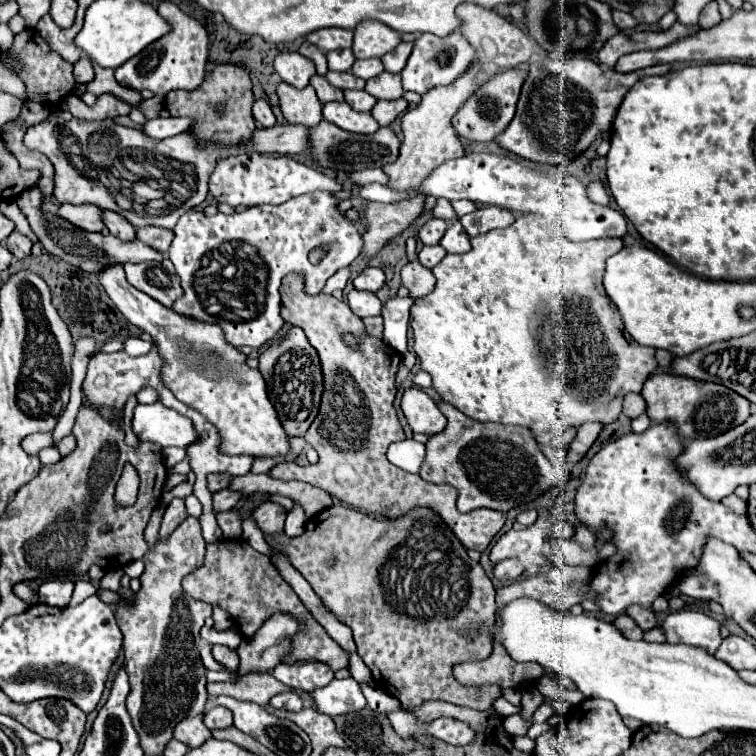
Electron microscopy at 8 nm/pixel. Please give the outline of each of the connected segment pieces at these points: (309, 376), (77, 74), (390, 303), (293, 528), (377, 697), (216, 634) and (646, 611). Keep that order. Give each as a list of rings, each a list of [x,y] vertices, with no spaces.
[[[290,328],[290,332],[284,336],[284,340],[276,340],[268,350],[260,354],[260,366],[266,380],[266,392],[276,408],[276,414],[286,430],[288,436],[304,436],[310,428],[312,420],[318,414],[320,396],[322,396],[322,370],[318,362],[316,350],[312,350],[310,342],[306,340],[304,332],[300,328]]]
[[[82,56],[80,62],[74,64],[74,78],[76,78],[76,82],[80,82],[80,84],[88,84],[88,82],[94,80],[92,62],[90,62],[86,56]]]
[[[392,296],[382,306],[382,318],[384,318],[384,342],[396,348],[398,352],[406,352],[406,330],[410,320],[410,308],[414,304],[412,296],[400,298]]]
[[[294,502],[292,510],[288,512],[288,518],[286,518],[286,526],[284,526],[284,532],[294,538],[294,536],[300,536],[304,532],[304,524],[306,524],[306,514],[302,510],[302,506],[298,502]]]
[[[360,684],[360,688],[362,688],[362,694],[366,698],[368,708],[380,710],[382,714],[388,714],[388,710],[398,710],[400,708],[400,702],[396,698],[390,698],[382,690],[374,690],[374,688],[366,686],[366,684]]]
[[[205,625],[200,630],[200,636],[212,645],[221,644],[233,650],[236,650],[242,642],[242,636],[236,630],[217,631],[213,627]]]
[[[630,606],[628,610],[626,610],[626,614],[630,616],[630,618],[634,618],[636,620],[636,624],[646,632],[646,630],[652,630],[652,628],[656,628],[658,626],[658,622],[656,622],[656,614],[650,610],[650,608],[642,608],[642,606]]]

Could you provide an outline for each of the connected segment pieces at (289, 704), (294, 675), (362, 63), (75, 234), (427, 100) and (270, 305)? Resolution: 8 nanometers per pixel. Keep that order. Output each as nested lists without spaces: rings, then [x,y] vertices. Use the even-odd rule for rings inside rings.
[[[282,692],[270,698],[270,704],[274,708],[284,708],[284,710],[292,710],[292,712],[300,712],[302,710],[302,698],[296,692]]]
[[[322,662],[280,664],[274,669],[272,675],[286,686],[294,690],[304,690],[304,692],[326,686],[334,678],[334,672],[328,670],[328,666],[324,666]]]
[[[374,58],[372,60],[356,60],[352,66],[352,74],[358,78],[364,78],[364,80],[370,80],[382,72],[384,72],[382,60],[374,60]]]
[[[26,190],[20,198],[18,198],[18,206],[22,210],[22,214],[28,218],[34,234],[38,236],[38,240],[42,242],[44,250],[70,262],[72,266],[80,266],[82,270],[88,272],[100,272],[104,270],[108,264],[126,264],[126,262],[146,262],[146,260],[164,260],[164,254],[160,254],[158,250],[154,250],[152,246],[144,244],[144,242],[122,242],[114,236],[100,236],[100,234],[90,234],[86,230],[76,230],[76,226],[72,226],[70,222],[64,222],[62,218],[56,218],[56,214],[44,214],[40,212],[40,204],[42,204],[42,194],[40,190]]]
[[[476,62],[476,66],[472,70],[468,70],[468,74],[464,74],[464,78],[458,78],[452,86],[440,86],[436,90],[428,90],[428,94],[422,96],[422,102],[414,110],[408,110],[402,116],[404,142],[400,146],[400,156],[396,162],[384,166],[384,172],[390,176],[392,188],[416,190],[416,186],[420,186],[420,182],[432,170],[436,170],[440,164],[444,164],[446,160],[464,156],[464,148],[460,144],[460,138],[458,138],[456,130],[452,130],[450,122],[452,122],[452,116],[456,114],[456,110],[468,100],[468,96],[472,96],[476,92],[474,78],[480,72],[478,66],[480,64]]]
[[[328,192],[302,194],[278,206],[252,206],[230,216],[220,212],[214,216],[206,216],[202,210],[188,210],[178,220],[174,228],[174,240],[168,248],[168,258],[176,266],[176,272],[180,274],[180,286],[184,290],[182,298],[172,304],[172,310],[182,316],[220,326],[222,330],[226,330],[226,342],[230,342],[232,346],[260,348],[284,324],[280,316],[278,294],[282,278],[290,272],[308,274],[308,294],[320,294],[332,274],[358,258],[362,246],[364,242],[358,228],[338,212],[334,196]],[[316,248],[322,248],[324,256],[318,264],[312,264],[308,262],[308,254]],[[224,270],[228,270],[228,278],[222,276]]]

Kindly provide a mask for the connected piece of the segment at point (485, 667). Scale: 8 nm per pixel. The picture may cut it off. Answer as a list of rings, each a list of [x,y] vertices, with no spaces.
[[[494,644],[494,652],[484,662],[464,662],[454,666],[454,676],[466,686],[482,686],[482,684],[498,684],[500,688],[520,688],[538,680],[545,670],[536,664],[520,664],[512,662],[508,654],[504,654],[502,646]]]

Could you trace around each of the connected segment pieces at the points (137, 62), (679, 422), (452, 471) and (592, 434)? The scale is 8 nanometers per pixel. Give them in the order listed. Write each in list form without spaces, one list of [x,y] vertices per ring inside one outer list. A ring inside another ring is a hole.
[[[160,2],[158,4],[160,16],[168,18],[172,24],[172,32],[160,38],[156,44],[144,48],[136,58],[130,58],[124,66],[116,68],[116,80],[120,86],[132,88],[132,90],[150,90],[158,96],[166,96],[172,90],[194,90],[206,74],[206,60],[208,60],[208,34],[204,26],[186,16],[176,4]]]
[[[670,372],[662,374],[652,374],[640,392],[648,404],[646,414],[654,424],[672,420],[678,426],[678,432],[686,440],[694,438],[710,438],[716,434],[722,434],[724,430],[730,430],[732,426],[738,426],[746,422],[750,416],[750,402],[736,394],[734,390],[722,386],[722,384],[712,384],[712,382],[700,382],[694,378],[686,376],[676,376]]]
[[[444,406],[442,412],[448,418],[448,426],[426,442],[426,460],[420,476],[434,484],[444,482],[454,486],[460,492],[460,512],[476,508],[508,512],[520,504],[532,502],[562,480],[562,474],[540,452],[530,430],[520,426],[482,424],[454,406]]]
[[[588,422],[588,424],[580,426],[578,434],[568,450],[568,462],[578,464],[584,458],[584,454],[590,450],[590,446],[594,444],[594,440],[598,438],[600,432],[602,432],[602,424],[598,424],[598,422]]]

